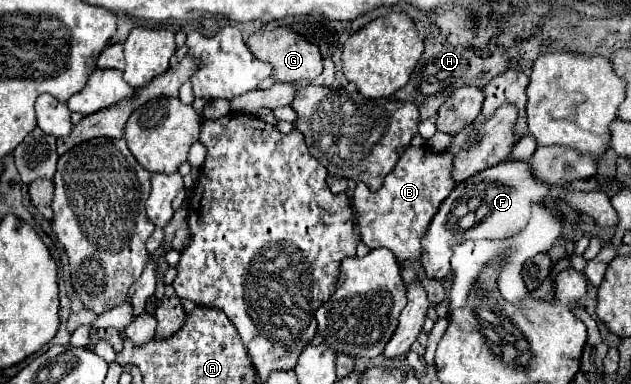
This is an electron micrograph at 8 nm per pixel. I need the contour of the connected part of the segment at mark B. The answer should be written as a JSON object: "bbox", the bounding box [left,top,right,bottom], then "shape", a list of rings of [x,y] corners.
{"bbox":[353,145,455,261],"shape":[[[429,145],[407,147],[395,169],[385,177],[379,191],[371,191],[365,183],[357,183],[353,193],[353,207],[359,221],[361,241],[369,249],[385,247],[393,251],[399,261],[417,261],[423,253],[421,237],[435,217],[441,201],[449,197],[455,183],[451,179],[453,161],[447,151],[435,151]]]}

